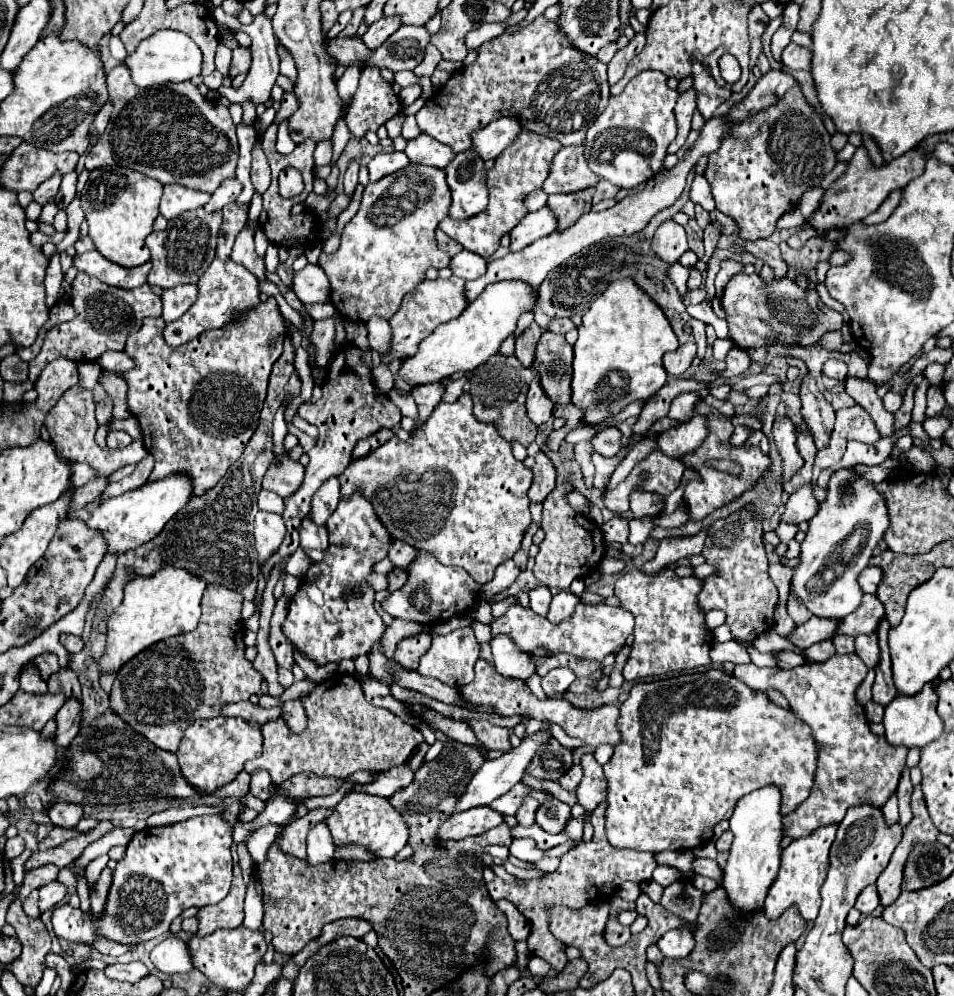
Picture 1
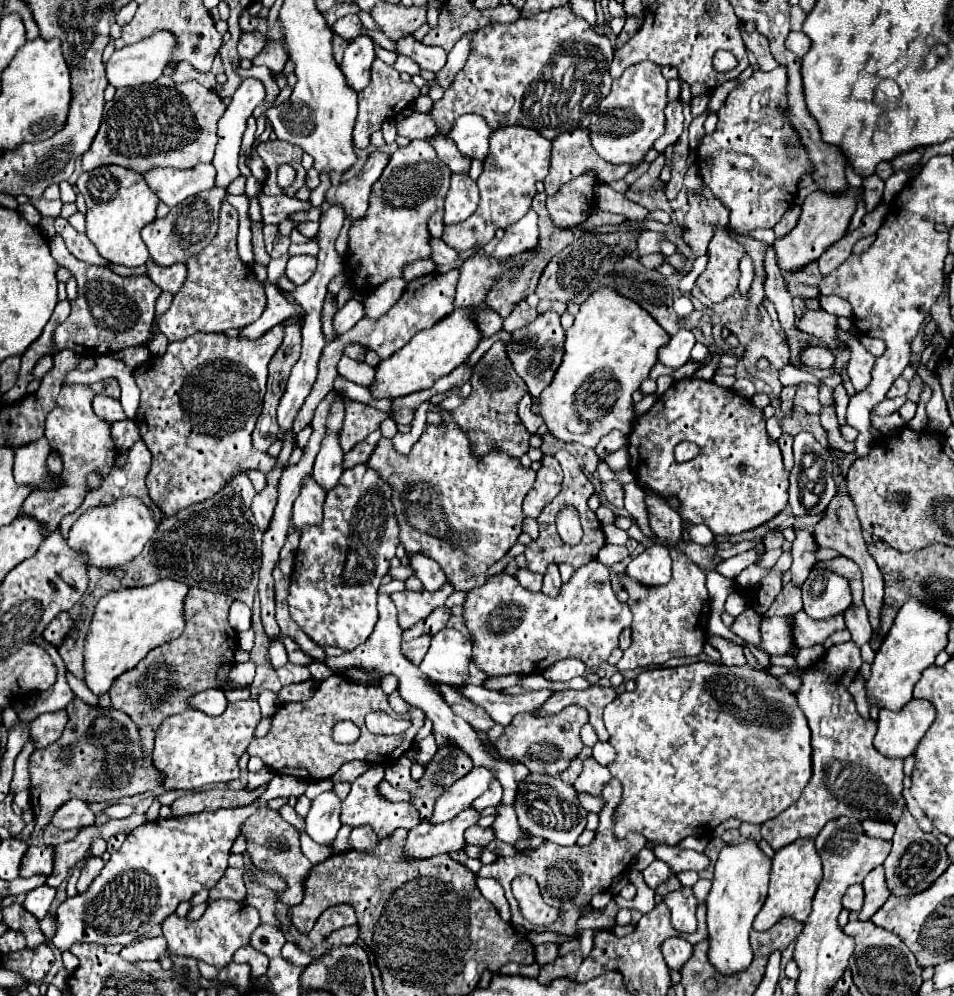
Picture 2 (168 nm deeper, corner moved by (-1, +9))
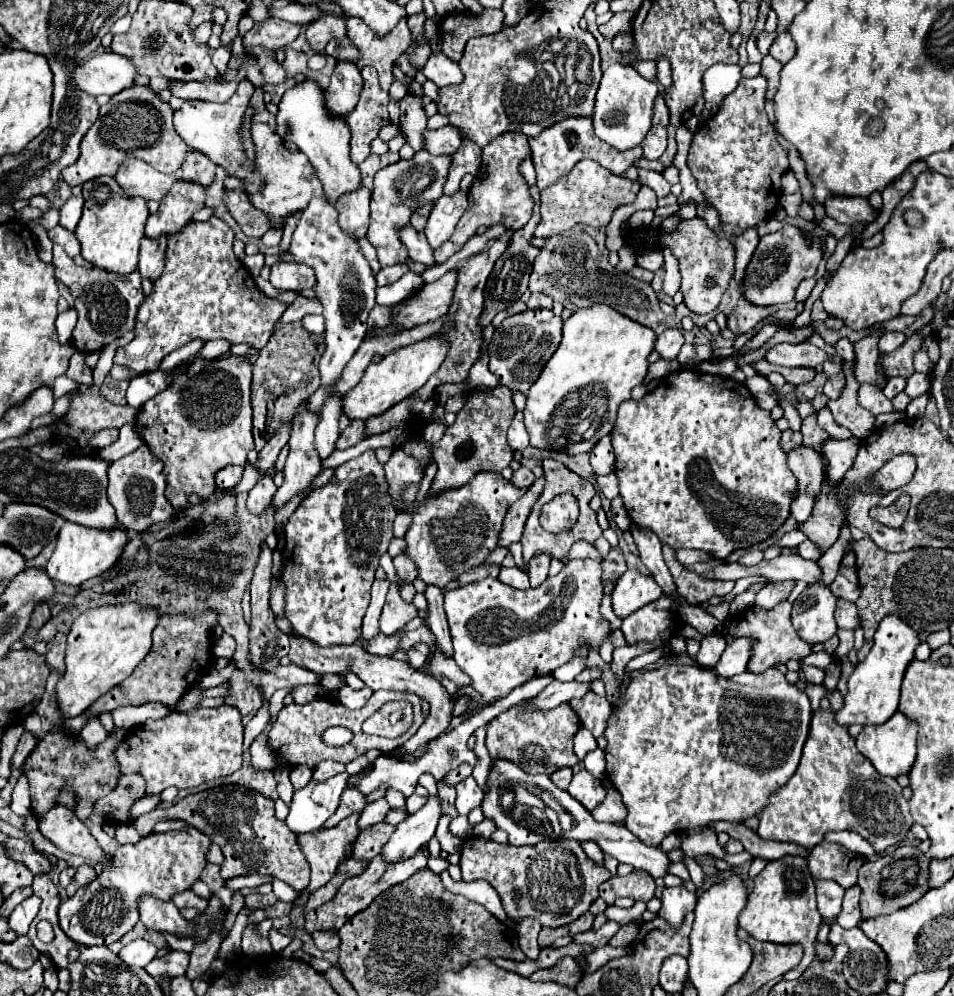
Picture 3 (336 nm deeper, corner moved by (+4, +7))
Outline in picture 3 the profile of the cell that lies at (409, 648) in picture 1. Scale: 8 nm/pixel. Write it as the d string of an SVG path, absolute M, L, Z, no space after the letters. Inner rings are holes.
M417 644L417 646L413 646L413 648L407 652L409 664L411 664L413 668L421 668L421 666L425 664L425 660L427 660L427 654L429 654L427 644Z

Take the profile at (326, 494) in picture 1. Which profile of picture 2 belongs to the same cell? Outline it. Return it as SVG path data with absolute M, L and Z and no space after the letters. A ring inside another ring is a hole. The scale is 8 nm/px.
M340 404L332 406L330 418L328 418L328 432L326 438L322 442L322 448L316 456L314 462L314 480L326 490L330 492L332 488L336 488L340 484L340 476L342 476L342 448L338 444L338 432L340 432L340 424L342 424L344 412L340 408Z

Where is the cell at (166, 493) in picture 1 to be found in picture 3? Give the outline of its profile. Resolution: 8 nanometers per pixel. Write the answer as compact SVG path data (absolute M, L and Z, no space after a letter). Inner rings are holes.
M65 522L63 528L59 530L57 546L45 566L45 572L55 582L79 586L85 580L91 580L91 578L107 572L117 562L117 558L125 546L127 546L127 534L123 530L105 532L105 530L91 530L91 528L73 524L73 522Z

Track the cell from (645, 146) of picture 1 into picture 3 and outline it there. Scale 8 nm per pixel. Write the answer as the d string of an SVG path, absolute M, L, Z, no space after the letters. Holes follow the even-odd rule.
M623 64L609 66L603 72L603 78L597 90L597 102L593 110L595 134L617 150L629 150L639 146L639 142L643 142L647 130L651 128L653 102L657 94L659 94L657 82L643 78L633 66L623 66Z

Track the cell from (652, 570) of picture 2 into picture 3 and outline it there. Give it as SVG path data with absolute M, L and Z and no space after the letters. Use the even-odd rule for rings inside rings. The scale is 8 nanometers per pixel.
M629 570L617 580L613 588L613 612L623 620L645 604L655 602L661 594L661 586L651 576Z

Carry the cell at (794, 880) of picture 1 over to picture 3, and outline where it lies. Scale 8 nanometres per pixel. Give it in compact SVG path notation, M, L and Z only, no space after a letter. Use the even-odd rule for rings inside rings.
M795 856L771 860L753 882L755 886L749 892L747 904L741 910L737 924L739 928L747 930L749 936L761 942L801 944L803 946L801 962L783 974L783 980L795 980L815 960L815 936L821 924L821 914L817 912L817 904L815 904L815 884L809 874L807 860Z

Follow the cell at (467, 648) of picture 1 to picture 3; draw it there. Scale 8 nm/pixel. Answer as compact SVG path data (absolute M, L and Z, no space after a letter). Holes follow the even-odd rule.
M435 652L433 660L429 664L429 670L437 676L449 678L457 686L469 686L471 684L471 678L467 678L467 674L463 674L463 670L459 670L459 666L455 666L455 660L443 658L443 654L439 654L439 652Z

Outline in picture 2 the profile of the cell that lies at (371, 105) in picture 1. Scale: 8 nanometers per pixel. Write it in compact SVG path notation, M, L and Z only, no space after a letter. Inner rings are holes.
M374 58L370 84L358 94L358 118L354 126L354 146L366 148L370 144L372 132L380 130L384 120L392 120L396 114L400 114L410 102L418 98L418 94L420 90L412 82L402 82L398 72L392 66L384 64L380 58Z

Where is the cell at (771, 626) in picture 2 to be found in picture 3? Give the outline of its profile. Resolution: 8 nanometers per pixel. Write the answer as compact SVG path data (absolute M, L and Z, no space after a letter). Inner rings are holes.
M737 638L731 644L727 644L719 662L711 668L705 666L705 670L711 670L715 676L721 676L721 678L731 678L735 674L741 674L747 670L749 650L751 650L751 640L749 638L743 638L743 640Z

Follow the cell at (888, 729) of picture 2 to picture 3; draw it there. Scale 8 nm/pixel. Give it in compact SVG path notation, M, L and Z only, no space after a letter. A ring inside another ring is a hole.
M895 714L883 726L865 726L857 736L857 750L873 764L873 768L881 776L897 778L901 774L907 774L911 770L911 764L915 762L917 730L919 728L915 728L915 722L907 720L903 714Z

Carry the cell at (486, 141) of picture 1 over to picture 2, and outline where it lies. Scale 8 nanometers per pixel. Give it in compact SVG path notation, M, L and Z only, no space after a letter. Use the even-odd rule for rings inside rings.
M464 114L456 120L452 126L452 132L448 138L452 138L458 146L458 150L470 158L484 160L488 156L488 140L494 130L488 126L488 122L478 114Z

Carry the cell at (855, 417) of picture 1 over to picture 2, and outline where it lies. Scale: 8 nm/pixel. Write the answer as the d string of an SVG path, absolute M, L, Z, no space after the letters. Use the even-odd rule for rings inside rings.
M906 396L894 398L894 400L882 400L880 404L876 404L876 406L872 408L872 414L876 414L876 416L890 416L890 414L896 412L904 402L906 402Z

